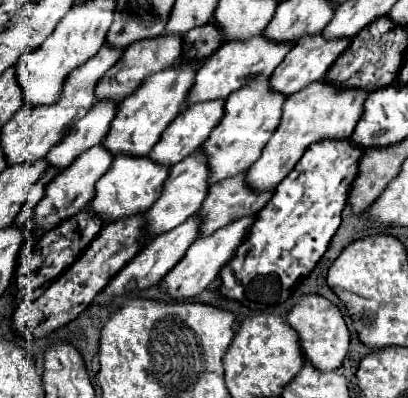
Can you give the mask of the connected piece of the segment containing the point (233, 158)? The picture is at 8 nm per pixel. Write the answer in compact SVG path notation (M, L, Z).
M254 78L248 86L226 98L224 118L208 136L208 142L204 142L204 150L212 156L212 182L248 170L260 158L268 138L272 138L272 132L276 132L276 126L280 124L284 102L286 96L272 90L270 78Z

